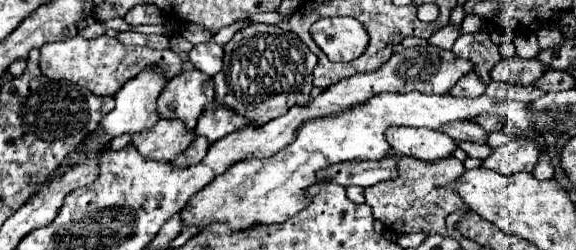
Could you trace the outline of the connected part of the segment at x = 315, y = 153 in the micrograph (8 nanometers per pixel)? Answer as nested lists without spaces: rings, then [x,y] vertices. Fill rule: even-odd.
[[[409,92],[409,94],[381,94],[381,96],[373,96],[371,100],[367,100],[367,104],[357,104],[353,108],[347,108],[345,112],[337,114],[337,116],[323,116],[317,120],[309,120],[303,124],[303,128],[297,132],[297,138],[293,144],[289,144],[287,148],[283,148],[281,152],[277,152],[277,156],[271,158],[249,158],[243,162],[237,162],[235,166],[231,166],[225,174],[217,176],[213,182],[209,182],[201,192],[197,192],[181,210],[181,220],[183,220],[183,228],[189,226],[197,226],[199,232],[203,232],[209,224],[213,222],[225,222],[229,226],[231,232],[239,232],[245,228],[255,228],[255,226],[269,226],[269,224],[279,224],[289,220],[293,214],[297,214],[299,210],[303,210],[309,204],[307,198],[307,188],[313,184],[323,184],[329,180],[317,180],[315,172],[323,170],[327,166],[333,164],[341,164],[341,162],[353,162],[353,160],[379,160],[381,156],[389,154],[389,142],[385,140],[385,128],[387,126],[421,126],[421,128],[439,128],[443,124],[455,122],[455,120],[469,120],[475,118],[479,114],[497,114],[505,124],[513,124],[513,126],[521,126],[521,128],[551,128],[555,126],[555,114],[543,110],[543,112],[531,112],[529,104],[521,104],[515,100],[509,100],[507,104],[499,104],[497,100],[489,100],[487,96],[479,96],[479,98],[455,98],[449,94],[443,96],[429,96],[429,94],[421,94],[421,92]]]

